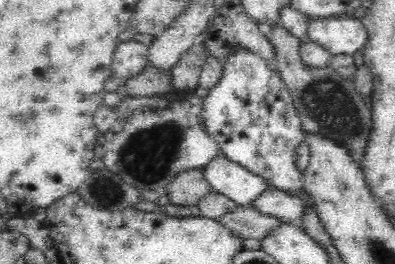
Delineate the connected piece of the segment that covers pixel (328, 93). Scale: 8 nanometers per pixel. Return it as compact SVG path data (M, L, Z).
M282 26L272 29L269 40L276 51L276 69L302 119L302 130L346 148L360 165L366 156L373 120L371 108L364 103L364 98L356 91L353 82L342 78L329 67L312 69L306 66L300 59L301 42L294 39Z

